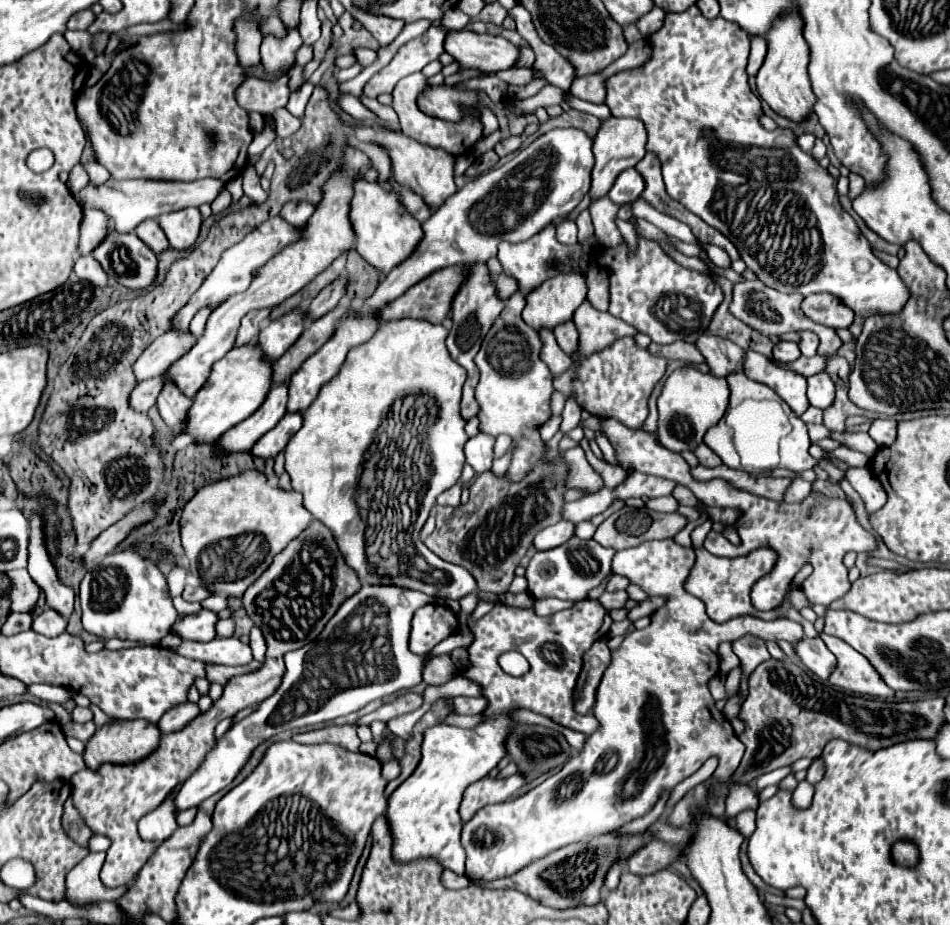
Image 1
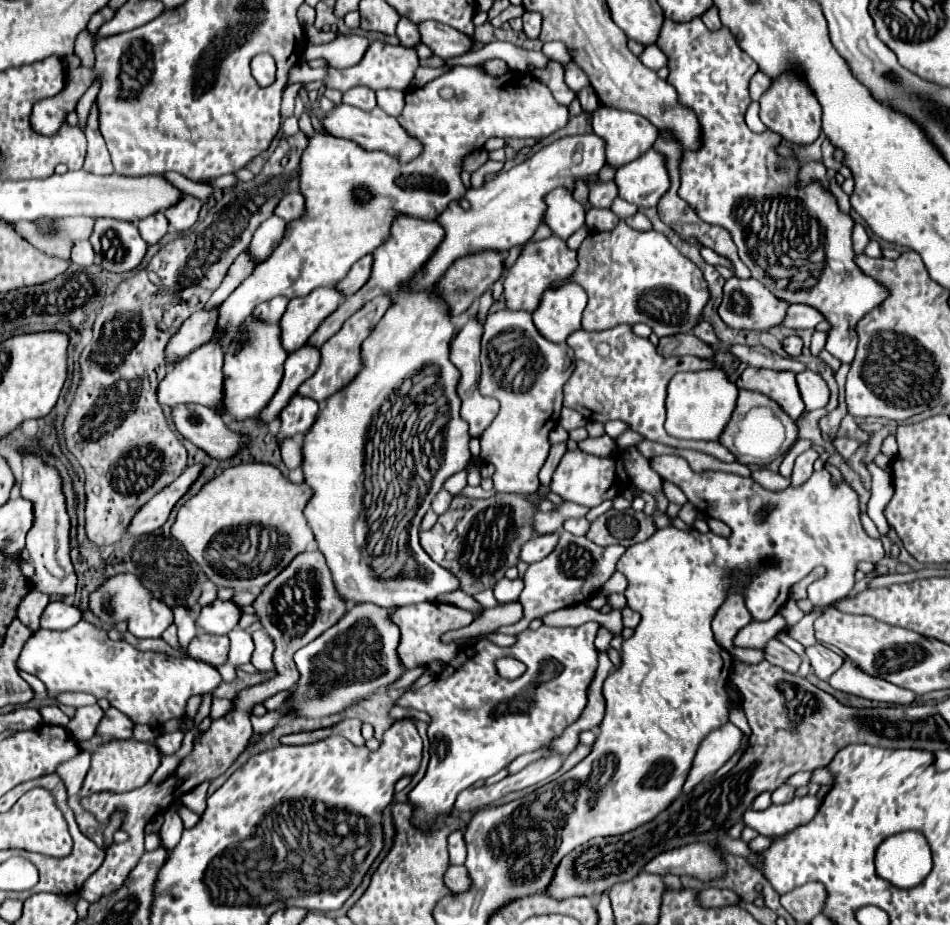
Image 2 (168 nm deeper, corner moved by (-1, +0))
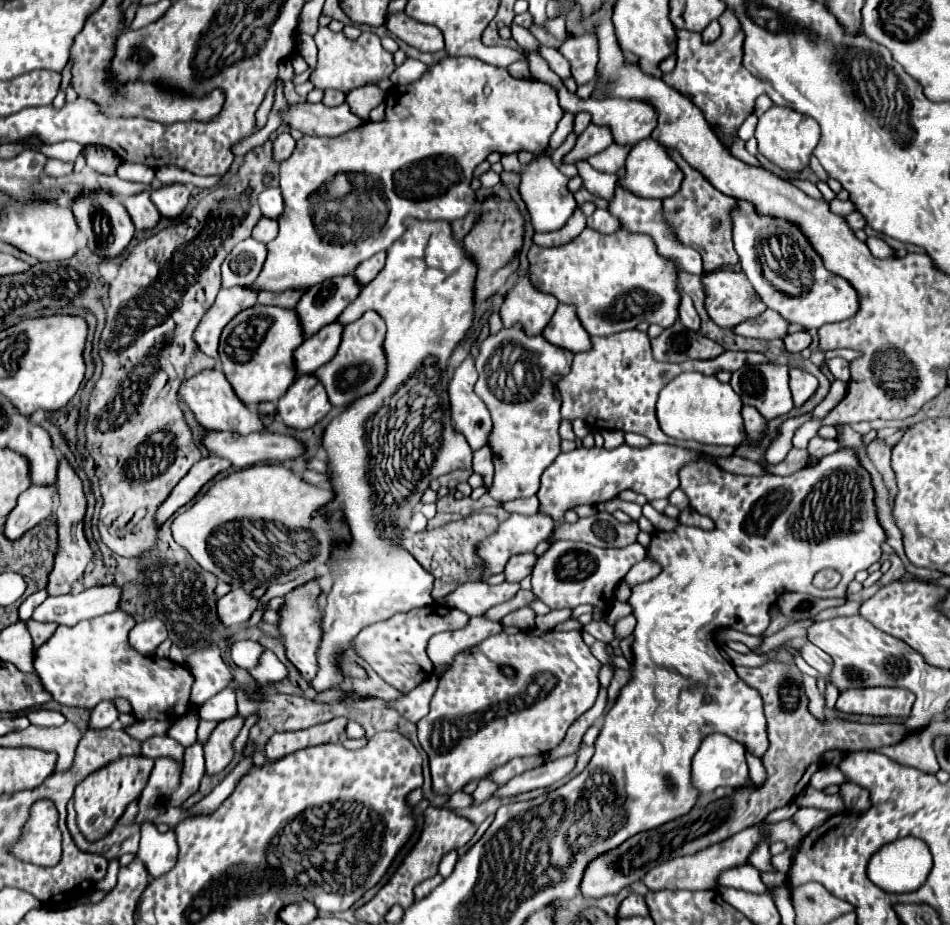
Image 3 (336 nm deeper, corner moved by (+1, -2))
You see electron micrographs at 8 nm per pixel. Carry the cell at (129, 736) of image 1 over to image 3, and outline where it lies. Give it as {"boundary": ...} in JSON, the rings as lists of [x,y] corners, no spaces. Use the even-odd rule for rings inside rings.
{"boundary":[[[142,755],[122,757],[122,759],[116,759],[108,765],[104,765],[102,769],[94,771],[92,775],[88,775],[84,781],[80,781],[76,785],[74,807],[78,813],[78,827],[90,841],[100,839],[104,833],[108,833],[116,825],[116,821],[124,813],[126,805],[130,801],[134,801],[146,787],[152,767],[154,767],[154,759],[148,759]]]}

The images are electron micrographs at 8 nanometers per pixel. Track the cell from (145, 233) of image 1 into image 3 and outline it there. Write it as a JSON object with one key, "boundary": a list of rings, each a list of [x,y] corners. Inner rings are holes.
{"boundary":[[[146,191],[136,195],[136,197],[126,197],[124,207],[132,215],[132,221],[134,221],[138,231],[154,229],[160,221],[160,213],[158,213],[156,205],[152,205],[150,193],[146,193]]]}

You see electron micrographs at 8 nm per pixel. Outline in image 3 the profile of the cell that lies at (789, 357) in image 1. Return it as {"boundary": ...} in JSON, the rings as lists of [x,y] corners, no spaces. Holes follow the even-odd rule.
{"boundary":[[[806,331],[786,335],[786,337],[784,337],[784,345],[786,345],[786,351],[790,351],[790,353],[800,353],[802,349],[806,349],[806,347],[810,345],[810,335],[808,335]]]}

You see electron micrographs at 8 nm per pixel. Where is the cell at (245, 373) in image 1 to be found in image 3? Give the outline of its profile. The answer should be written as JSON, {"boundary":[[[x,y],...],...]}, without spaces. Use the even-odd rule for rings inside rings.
{"boundary":[[[254,305],[240,311],[224,327],[220,335],[222,371],[246,407],[256,407],[262,401],[278,401],[286,393],[296,377],[292,353],[302,341],[302,329],[294,309]]]}

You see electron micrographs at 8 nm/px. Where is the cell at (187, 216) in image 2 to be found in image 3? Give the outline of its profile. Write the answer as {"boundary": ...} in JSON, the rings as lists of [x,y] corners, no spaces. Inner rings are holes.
{"boundary":[[[164,185],[160,189],[152,191],[152,203],[158,207],[160,215],[168,219],[178,219],[182,211],[186,209],[190,199],[190,187],[188,185]]]}

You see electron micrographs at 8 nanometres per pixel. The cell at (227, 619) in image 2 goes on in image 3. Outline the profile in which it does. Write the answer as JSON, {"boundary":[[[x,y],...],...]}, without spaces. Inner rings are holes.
{"boundary":[[[234,587],[228,595],[216,601],[216,615],[224,627],[236,629],[250,619],[256,607],[258,607],[258,599],[250,597],[248,591],[244,591],[242,587]]]}

